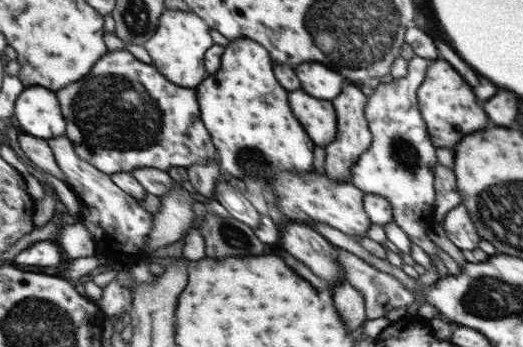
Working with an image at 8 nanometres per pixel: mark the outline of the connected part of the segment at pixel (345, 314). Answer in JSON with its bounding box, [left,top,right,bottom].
[332,280,366,331]

